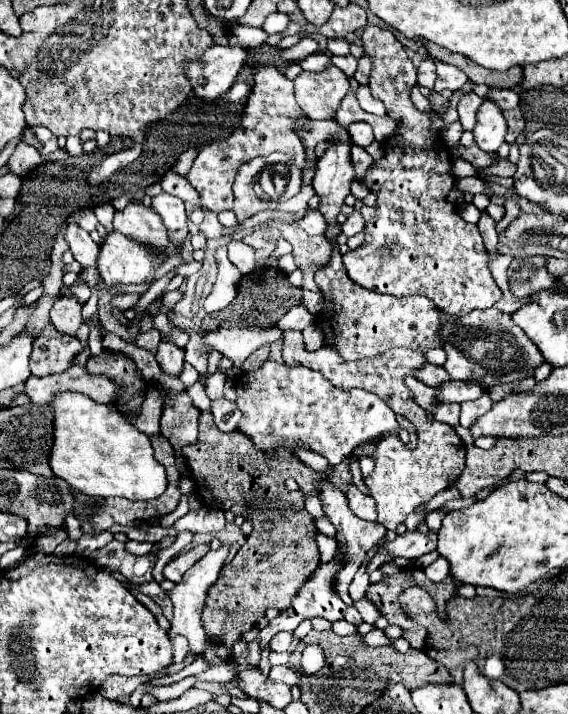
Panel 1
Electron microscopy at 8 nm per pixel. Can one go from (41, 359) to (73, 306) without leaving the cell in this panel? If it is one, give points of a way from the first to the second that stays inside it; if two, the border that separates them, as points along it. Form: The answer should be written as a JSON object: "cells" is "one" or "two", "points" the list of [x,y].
{"cells":"two","points":[[51,324],[53,325],[53,328],[57,329],[57,332],[65,333],[67,336],[76,336]]}

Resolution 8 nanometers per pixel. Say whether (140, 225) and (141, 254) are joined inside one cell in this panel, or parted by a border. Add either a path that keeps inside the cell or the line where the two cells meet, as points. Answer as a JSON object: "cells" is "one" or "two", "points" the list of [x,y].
{"cells":"two","points":[[114,230],[131,237],[133,240],[140,241],[141,244],[153,245],[153,248],[158,248],[161,252],[168,248],[168,235]]}

